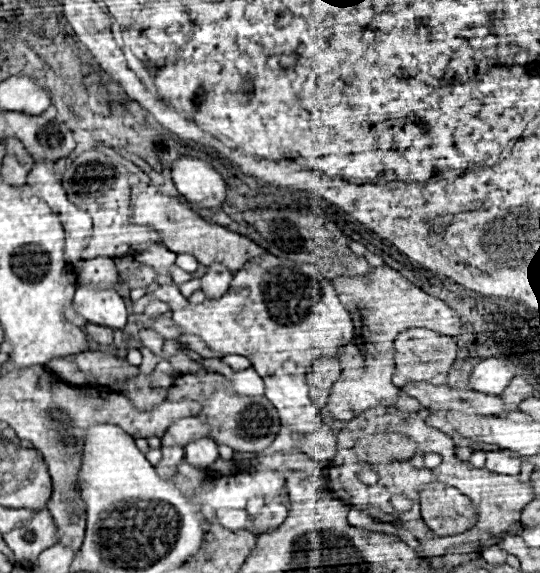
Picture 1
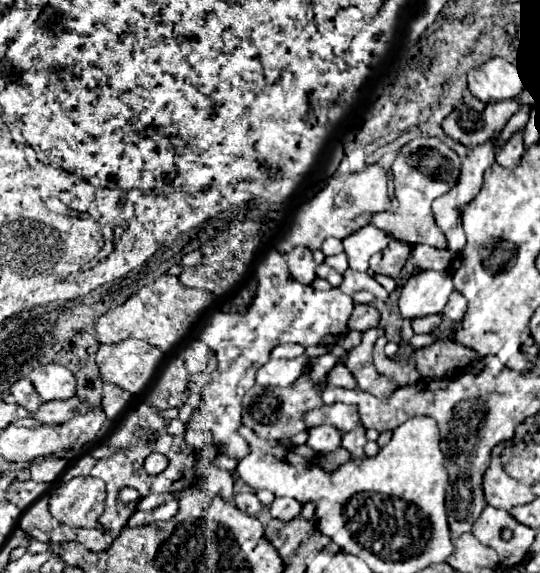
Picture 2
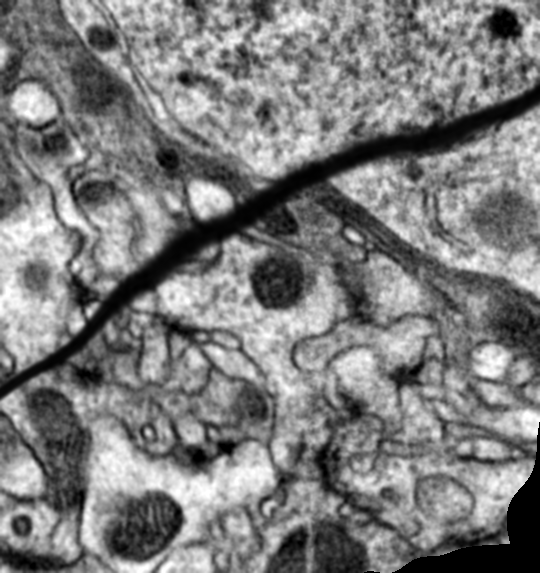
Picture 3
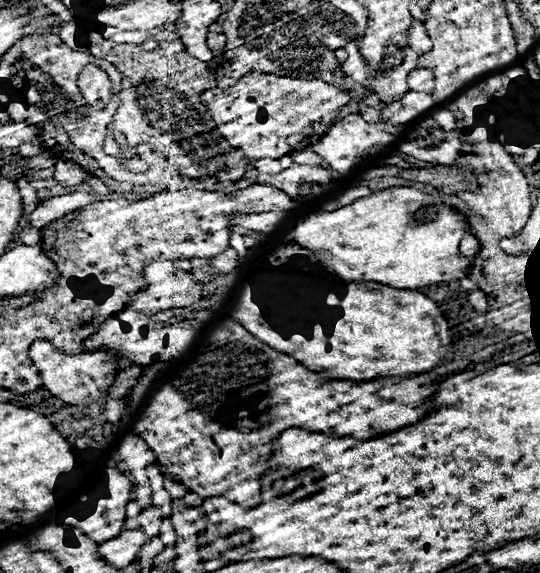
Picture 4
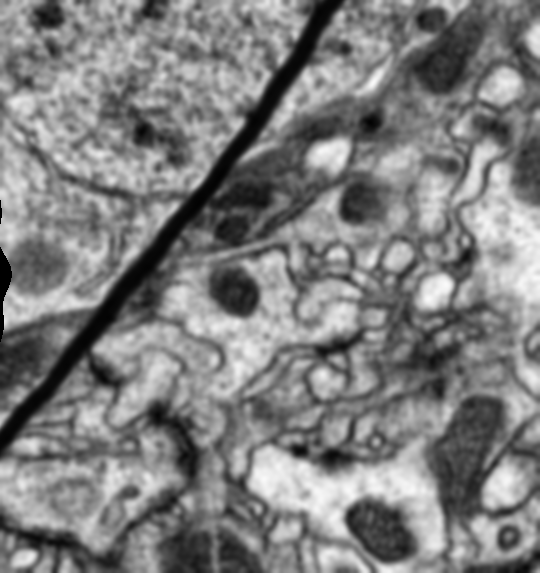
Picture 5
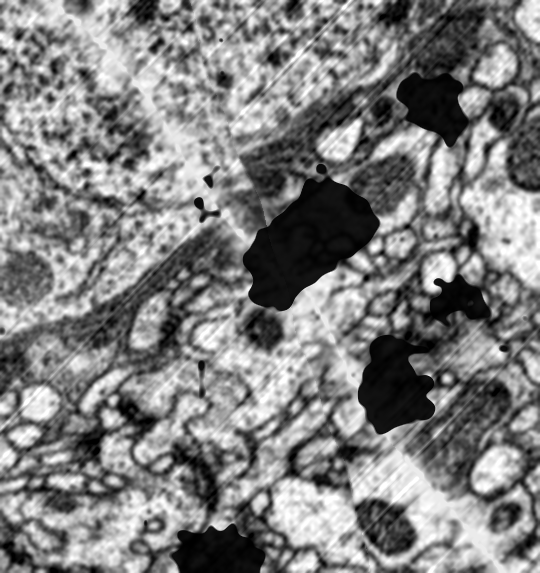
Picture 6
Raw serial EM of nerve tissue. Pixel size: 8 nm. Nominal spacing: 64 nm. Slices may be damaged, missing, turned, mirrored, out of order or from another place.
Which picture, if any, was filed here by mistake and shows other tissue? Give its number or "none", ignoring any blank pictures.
4

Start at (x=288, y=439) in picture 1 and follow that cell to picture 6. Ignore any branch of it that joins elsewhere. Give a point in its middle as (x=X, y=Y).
(x=395, y=504)

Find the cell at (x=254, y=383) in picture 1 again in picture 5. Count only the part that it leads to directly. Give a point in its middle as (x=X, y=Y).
(x=260, y=385)

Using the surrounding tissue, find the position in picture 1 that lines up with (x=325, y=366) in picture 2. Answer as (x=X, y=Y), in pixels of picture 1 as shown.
(x=201, y=375)

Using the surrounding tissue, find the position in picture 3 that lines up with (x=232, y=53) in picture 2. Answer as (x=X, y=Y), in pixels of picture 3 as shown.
(x=341, y=69)

